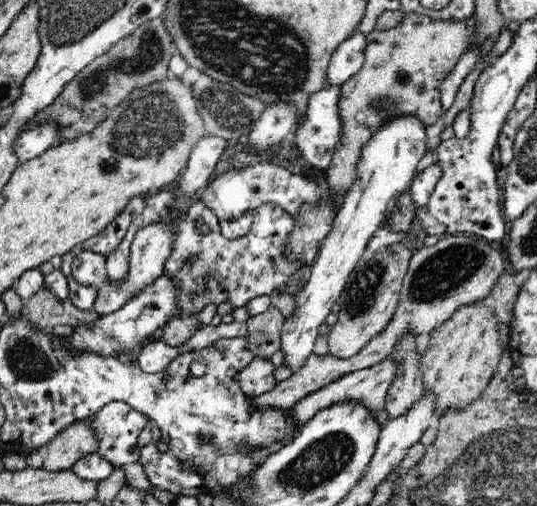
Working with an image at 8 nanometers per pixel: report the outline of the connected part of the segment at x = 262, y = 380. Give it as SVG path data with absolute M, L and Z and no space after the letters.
M254 357L253 362L238 372L237 381L247 398L259 396L277 384L273 370L275 366L270 359Z

